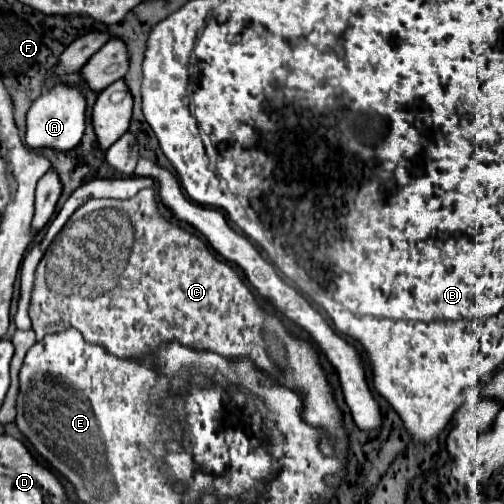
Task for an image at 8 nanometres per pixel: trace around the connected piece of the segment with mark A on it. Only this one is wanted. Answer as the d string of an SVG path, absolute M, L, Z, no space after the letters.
M64 84L54 86L52 90L42 94L38 100L28 110L26 116L26 146L36 150L36 148L52 148L58 152L68 152L72 150L80 138L84 136L84 120L86 120L86 100L80 88L70 88Z

